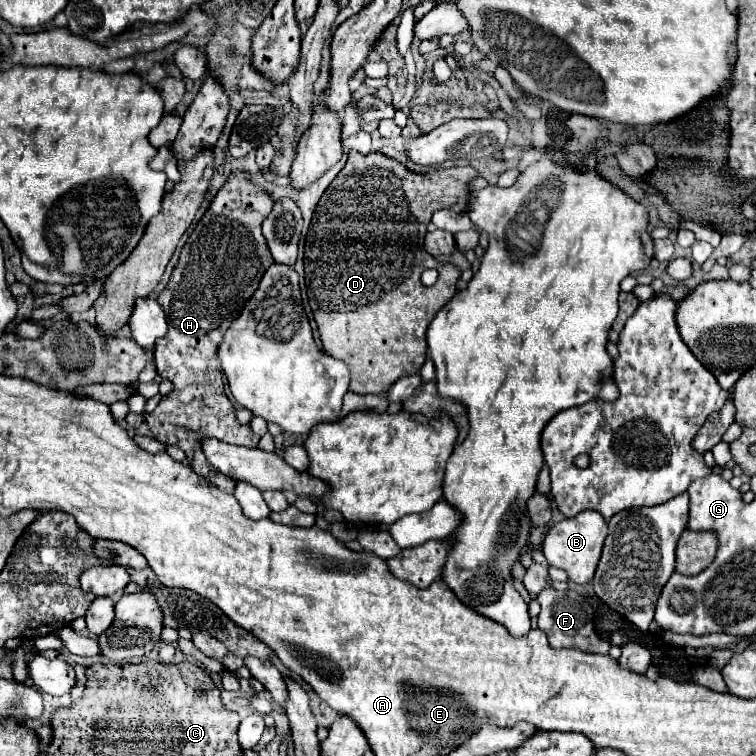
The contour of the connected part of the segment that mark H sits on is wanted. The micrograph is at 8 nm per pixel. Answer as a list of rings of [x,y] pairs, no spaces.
[[[232,171],[190,233],[188,243],[184,243],[170,281],[156,299],[166,313],[168,333],[156,339],[154,361],[158,375],[170,379],[174,389],[170,395],[162,397],[150,415],[146,415],[146,425],[154,439],[164,445],[178,445],[198,475],[228,493],[232,493],[236,481],[224,475],[212,475],[214,469],[204,459],[200,439],[216,437],[226,443],[248,447],[256,447],[260,439],[248,425],[240,425],[234,417],[234,407],[224,393],[216,347],[220,345],[224,331],[256,291],[264,271],[274,263],[260,231],[272,205],[272,193],[254,183],[248,171]]]

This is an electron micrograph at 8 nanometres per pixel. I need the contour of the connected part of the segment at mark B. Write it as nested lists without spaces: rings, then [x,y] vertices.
[[[582,511],[572,519],[564,519],[564,521],[556,523],[548,531],[548,535],[542,543],[542,553],[546,555],[546,559],[552,567],[564,569],[568,573],[570,581],[588,583],[594,577],[596,565],[598,565],[598,559],[600,559],[600,551],[602,551],[602,545],[604,545],[606,539],[606,531],[608,531],[606,521],[600,513]]]

